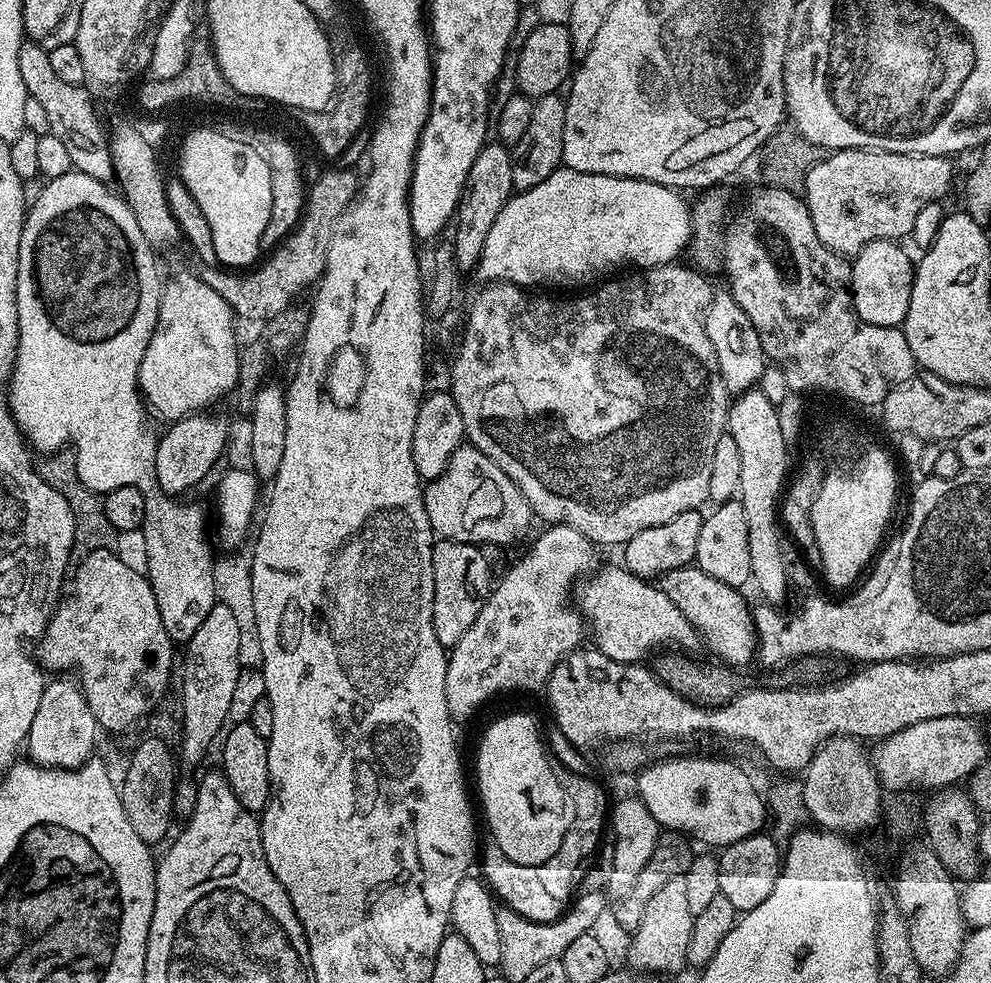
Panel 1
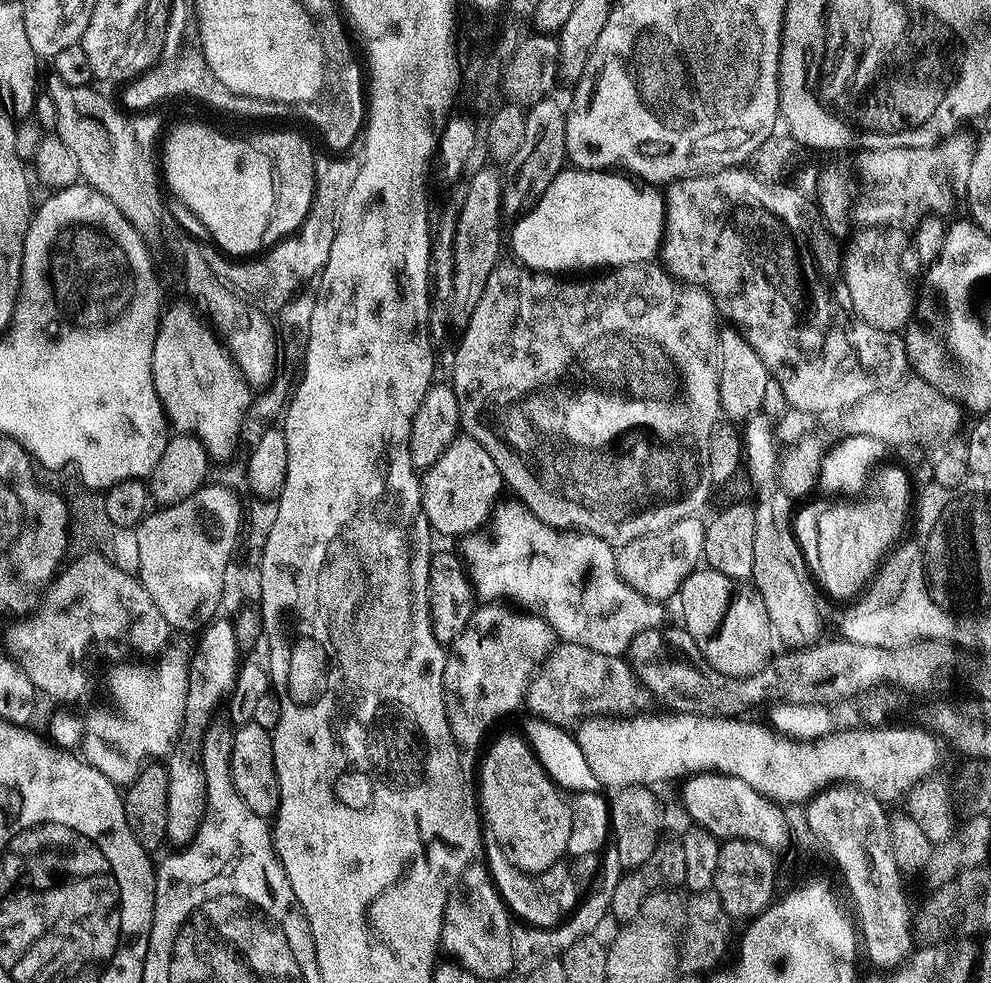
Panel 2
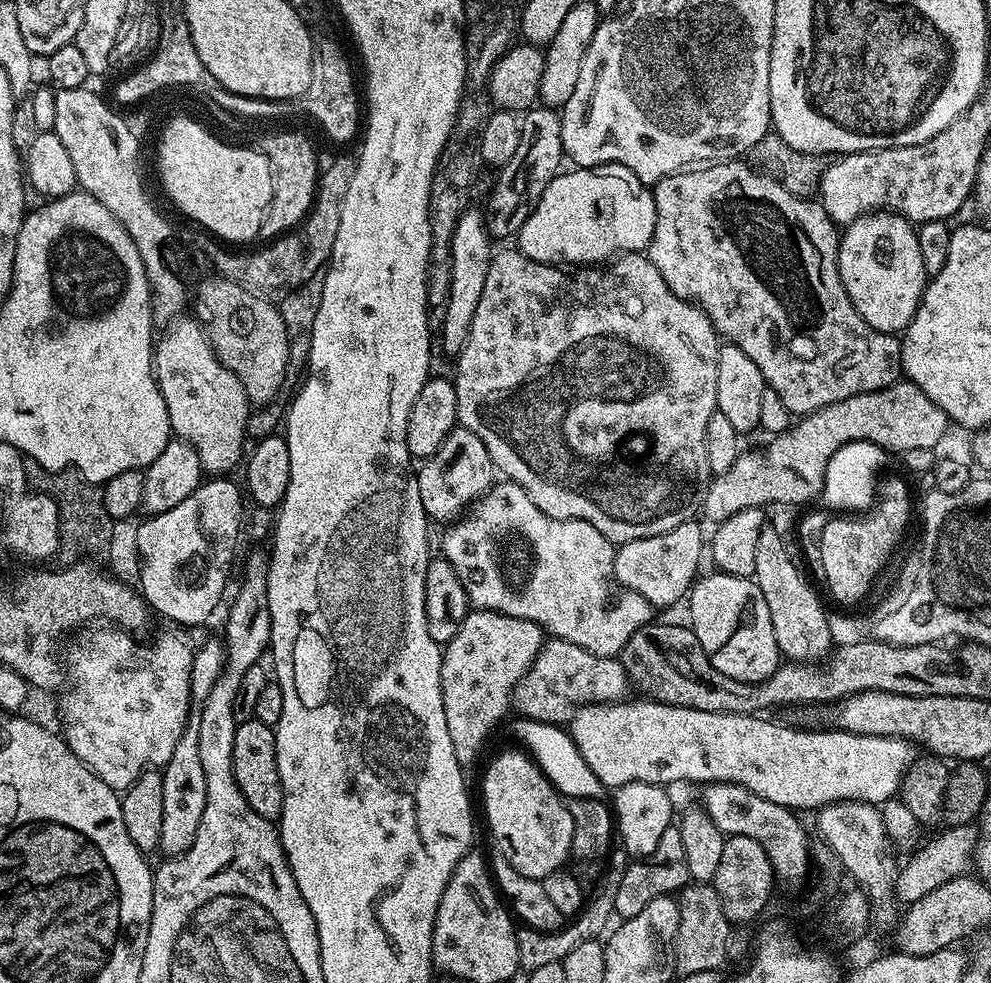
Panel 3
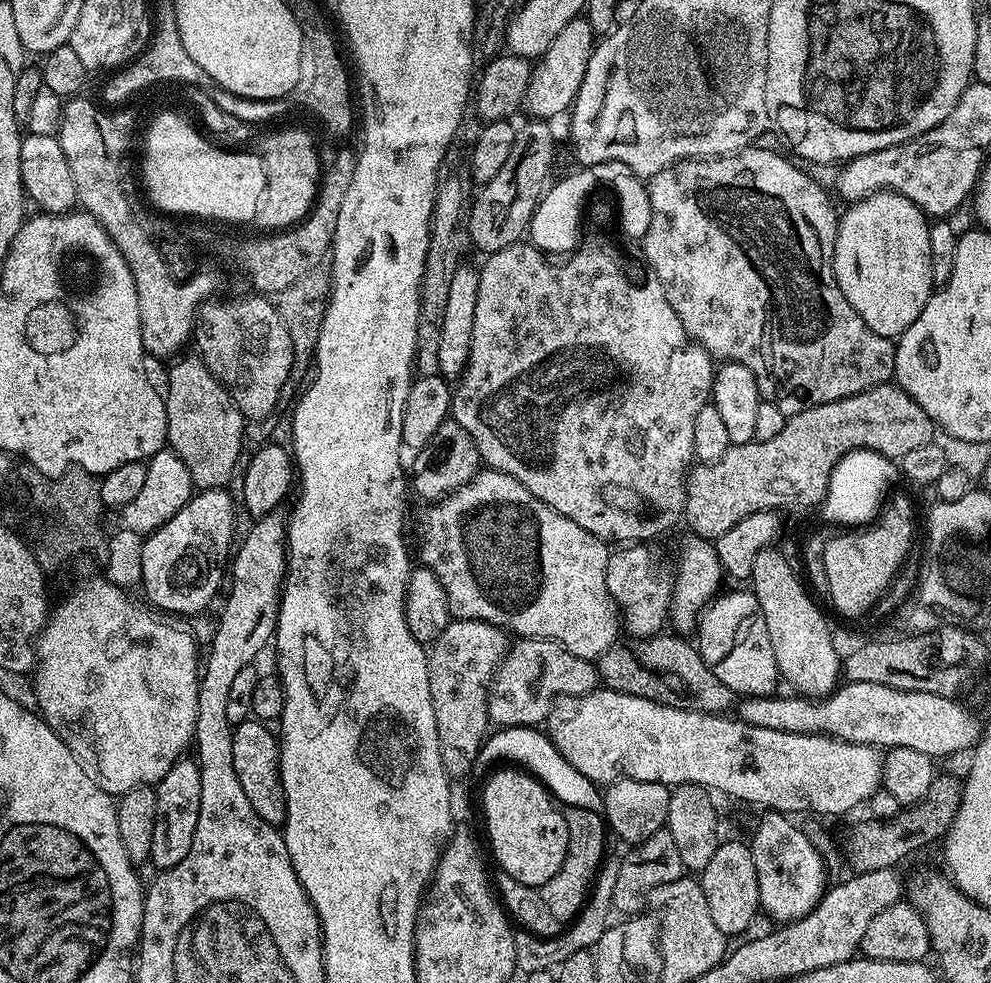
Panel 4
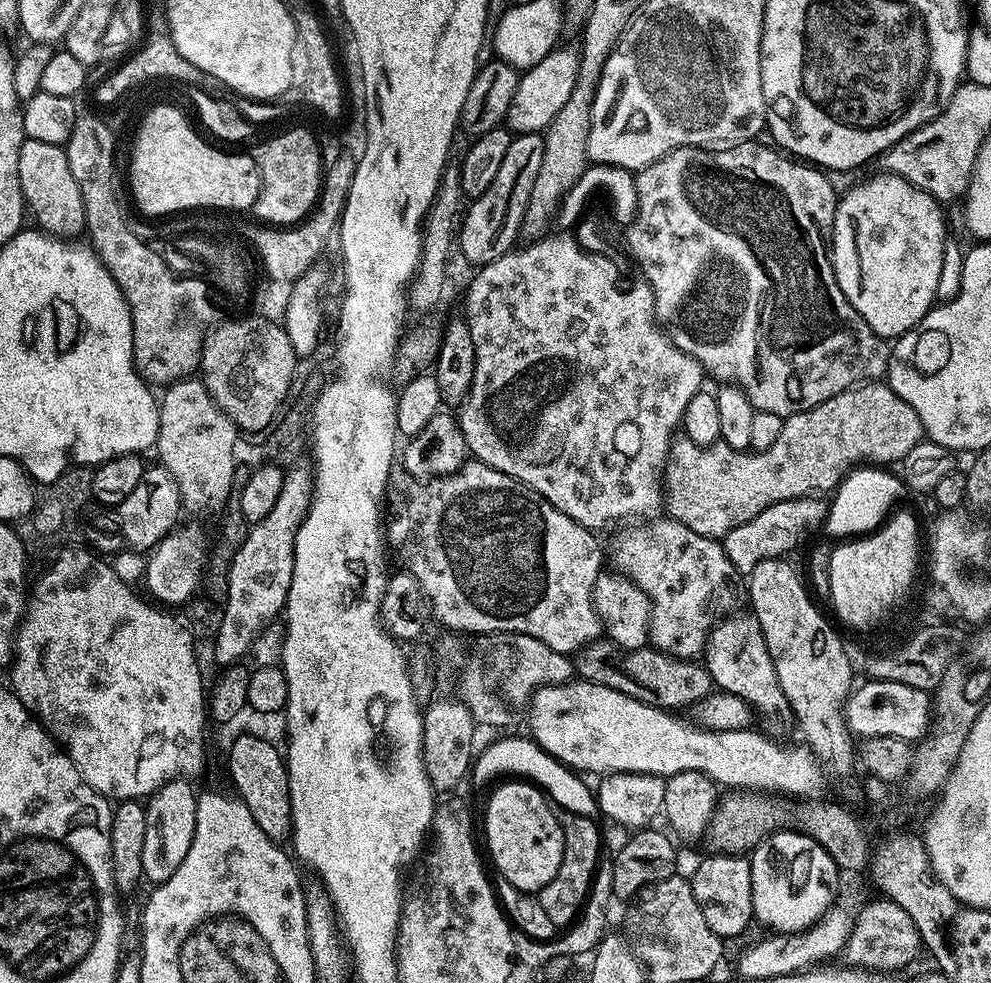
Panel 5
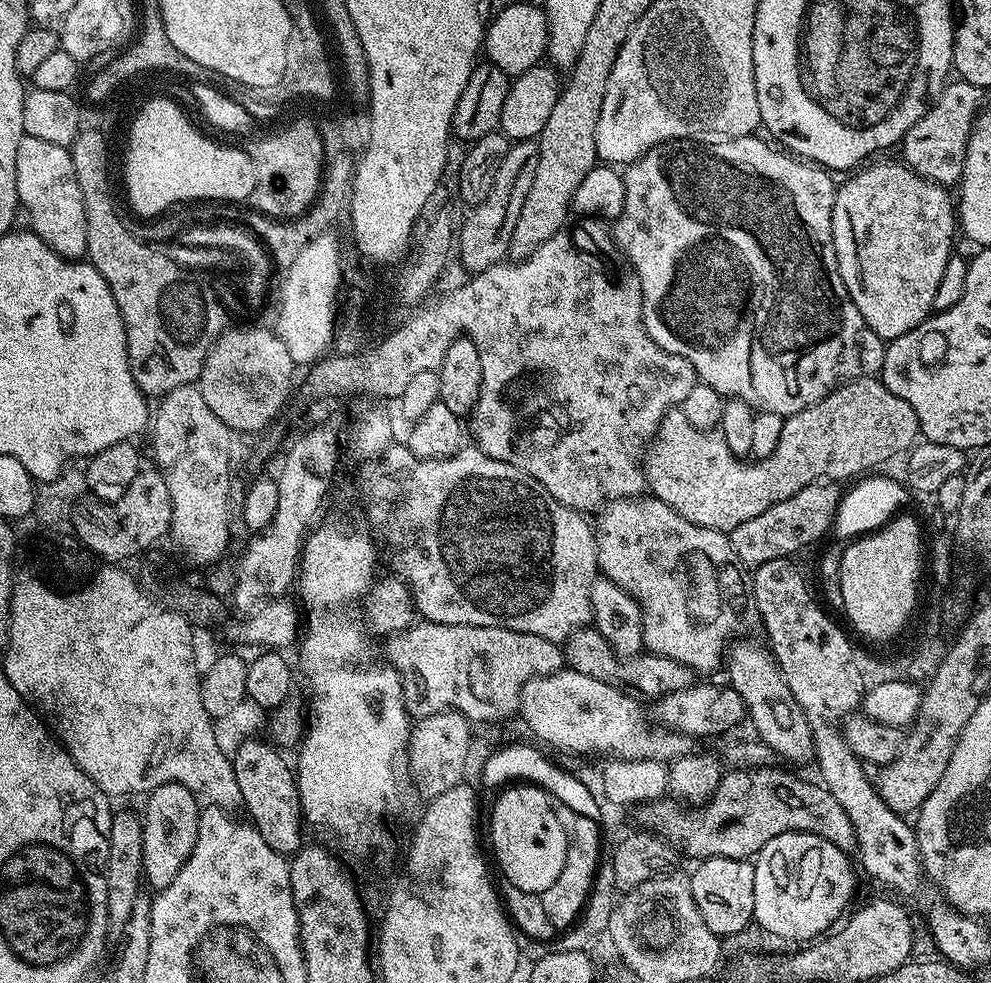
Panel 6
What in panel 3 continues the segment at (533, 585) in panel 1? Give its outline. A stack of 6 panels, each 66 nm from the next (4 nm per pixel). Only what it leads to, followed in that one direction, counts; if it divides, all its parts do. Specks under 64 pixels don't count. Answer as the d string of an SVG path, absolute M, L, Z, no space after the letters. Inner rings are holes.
M469 611L463 622L458 626L454 638L443 645L440 657L440 685L442 686L442 706L446 712L446 730L450 732L453 752L460 765L469 766L476 760L484 739L492 732L492 727L510 708L510 697L516 683L532 667L532 661L539 654L546 636L534 622L507 616L501 612Z

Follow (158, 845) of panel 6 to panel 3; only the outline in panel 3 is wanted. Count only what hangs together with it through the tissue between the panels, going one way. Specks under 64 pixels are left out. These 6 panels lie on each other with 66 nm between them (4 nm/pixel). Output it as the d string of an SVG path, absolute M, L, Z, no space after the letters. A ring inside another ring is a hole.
M199 711L188 713L188 725L174 746L174 754L165 762L162 769L162 836L159 851L165 857L180 856L198 835L198 822L202 822L202 810L206 810L206 774L202 771L202 761L198 755Z

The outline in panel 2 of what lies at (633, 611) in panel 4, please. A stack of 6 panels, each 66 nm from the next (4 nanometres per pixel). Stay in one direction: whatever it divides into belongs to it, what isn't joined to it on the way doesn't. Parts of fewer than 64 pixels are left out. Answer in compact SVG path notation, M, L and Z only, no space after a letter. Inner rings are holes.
M699 515L687 516L674 522L674 526L666 526L666 530L658 530L658 534L646 534L642 538L634 538L634 542L619 545L616 565L623 580L630 586L634 586L634 590L638 590L638 594L642 594L647 600L668 602L671 596L673 599L679 593L684 579L701 567L706 524L703 519L701 521L700 519Z

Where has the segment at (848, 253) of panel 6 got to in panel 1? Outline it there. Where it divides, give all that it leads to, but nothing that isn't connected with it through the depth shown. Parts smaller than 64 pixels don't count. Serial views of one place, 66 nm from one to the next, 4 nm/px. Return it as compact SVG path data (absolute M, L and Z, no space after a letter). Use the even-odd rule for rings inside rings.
M875 240L866 246L862 246L862 250L856 253L854 259L851 261L852 301L856 307L856 313L868 324L898 328L904 323L904 319L908 313L908 307L910 306L914 260L913 257L908 257L900 247L901 245L899 243L891 240Z

